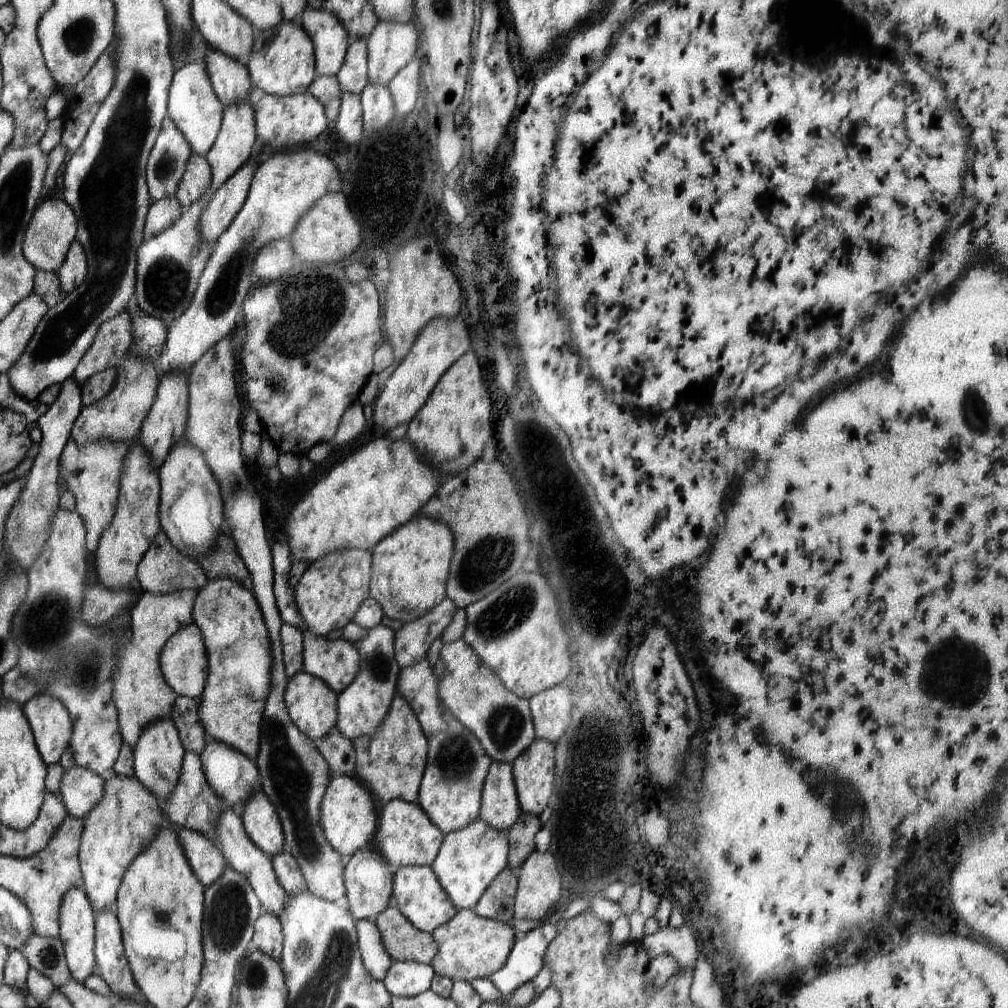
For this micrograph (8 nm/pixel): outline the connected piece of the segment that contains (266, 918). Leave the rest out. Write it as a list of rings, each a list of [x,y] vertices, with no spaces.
[[[263,911],[256,919],[250,947],[267,954],[272,960],[280,962],[283,940],[279,918],[272,913]]]

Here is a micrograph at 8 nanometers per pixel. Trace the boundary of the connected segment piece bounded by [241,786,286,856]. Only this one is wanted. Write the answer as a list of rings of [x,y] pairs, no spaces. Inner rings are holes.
[[[260,786],[245,802],[241,819],[250,840],[270,856],[278,854],[284,846],[283,826],[274,805],[260,790]]]

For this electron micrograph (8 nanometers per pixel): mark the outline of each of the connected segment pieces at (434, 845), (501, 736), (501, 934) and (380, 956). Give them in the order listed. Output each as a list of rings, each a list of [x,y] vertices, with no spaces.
[[[391,798],[385,803],[382,817],[378,818],[378,844],[382,848],[382,856],[395,865],[431,866],[438,854],[444,834],[428,818],[428,815],[416,802],[406,802],[402,799]]]
[[[459,638],[456,642],[444,643],[441,656],[445,670],[444,677],[438,683],[438,694],[445,704],[445,708],[450,710],[453,716],[470,732],[474,733],[492,761],[512,763],[537,738],[528,699],[516,696],[506,689],[496,673],[488,670],[488,666],[481,661],[474,649],[463,638]]]
[[[460,909],[431,935],[438,945],[438,952],[431,964],[435,974],[469,983],[474,979],[488,979],[500,970],[506,964],[516,942],[513,928],[508,923],[482,918],[474,909]]]
[[[360,919],[356,928],[364,968],[374,980],[381,981],[393,960],[384,948],[378,927],[373,922]]]

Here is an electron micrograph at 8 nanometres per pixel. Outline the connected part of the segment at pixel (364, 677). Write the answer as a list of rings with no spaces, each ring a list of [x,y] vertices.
[[[380,623],[369,630],[365,639],[356,642],[363,658],[360,672],[356,678],[338,695],[337,698],[337,728],[351,741],[360,737],[374,735],[388,714],[397,691],[397,680],[400,668],[395,659],[393,649],[394,626],[385,627]]]

